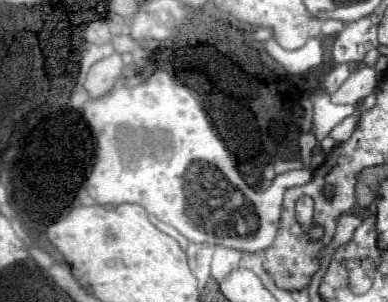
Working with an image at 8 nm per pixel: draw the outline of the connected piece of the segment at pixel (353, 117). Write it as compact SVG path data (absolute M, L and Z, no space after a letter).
M360 106L354 110L354 114L350 114L346 120L342 120L342 122L332 130L330 136L332 136L336 142L346 142L346 140L352 136L352 132L356 130L358 122L360 122Z

